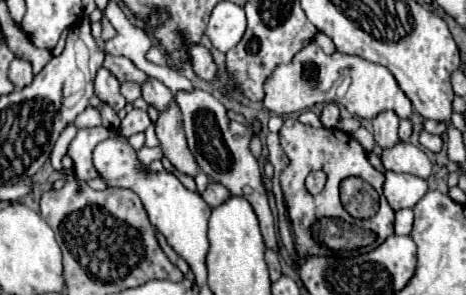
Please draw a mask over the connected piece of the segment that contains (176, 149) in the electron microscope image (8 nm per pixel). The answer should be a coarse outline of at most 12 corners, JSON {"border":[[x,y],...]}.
{"border":[[177,103],[159,115],[155,129],[163,155],[179,173],[199,167],[187,149]]}

